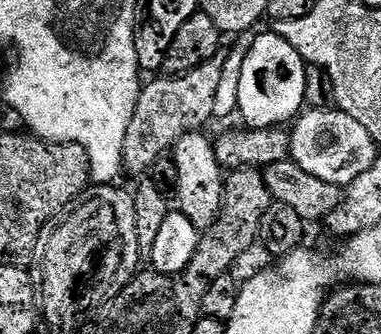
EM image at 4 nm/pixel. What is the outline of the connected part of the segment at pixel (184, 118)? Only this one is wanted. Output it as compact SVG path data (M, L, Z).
M225 55L213 56L204 66L196 70L187 72L185 76L172 76L154 80L147 83L138 96L138 105L132 114L132 122L128 122L127 137L124 138L124 156L122 158L123 169L129 174L144 175L153 167L155 161L163 157L186 133L193 133L201 129L202 116L198 111L202 108L202 103L209 101L212 96L212 81L216 82L220 74L224 74Z

